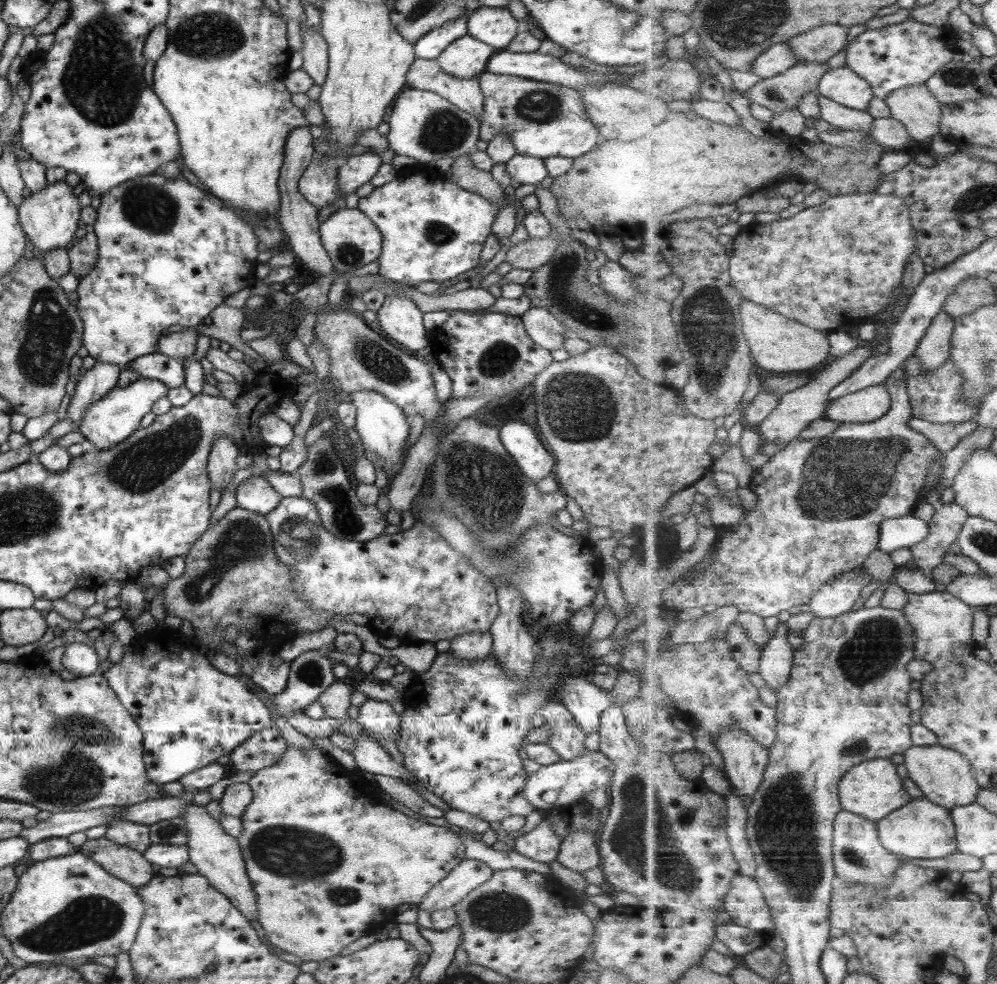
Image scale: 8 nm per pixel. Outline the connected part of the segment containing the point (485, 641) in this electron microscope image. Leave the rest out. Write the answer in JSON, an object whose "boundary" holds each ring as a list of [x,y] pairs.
{"boundary":[[[471,631],[450,640],[449,652],[459,660],[473,661],[484,659],[492,647],[492,636],[489,631]]]}

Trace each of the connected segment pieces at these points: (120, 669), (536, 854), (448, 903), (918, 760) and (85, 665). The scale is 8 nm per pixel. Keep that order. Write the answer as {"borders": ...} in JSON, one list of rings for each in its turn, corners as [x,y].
{"borders":[[[[131,648],[129,652],[123,653],[118,663],[103,673],[103,678],[117,700],[141,729],[142,761],[146,777],[153,784],[175,782],[183,775],[215,763],[216,758],[224,754],[228,754],[234,772],[250,772],[252,775],[275,764],[289,746],[274,726],[270,711],[263,702],[255,693],[249,692],[241,678],[221,673],[206,658],[199,658],[195,651],[191,658],[185,658],[185,664],[195,666],[173,666],[173,662],[181,660],[181,656],[183,648],[177,648],[175,656],[167,654],[165,648],[145,648],[143,654]]],[[[539,810],[539,813],[541,820],[532,830],[513,838],[514,851],[521,853],[526,859],[547,864],[554,860],[560,847],[560,838],[552,830],[550,819],[561,817],[561,810]]],[[[464,858],[427,892],[417,906],[428,913],[452,909],[471,890],[489,880],[491,875],[492,870],[482,862]]],[[[940,744],[924,747],[913,745],[903,755],[907,776],[919,785],[925,798],[950,810],[976,802],[981,786],[977,782],[972,764],[960,752]]],[[[66,643],[60,662],[63,668],[73,673],[76,678],[97,672],[95,649],[83,643]]]]}

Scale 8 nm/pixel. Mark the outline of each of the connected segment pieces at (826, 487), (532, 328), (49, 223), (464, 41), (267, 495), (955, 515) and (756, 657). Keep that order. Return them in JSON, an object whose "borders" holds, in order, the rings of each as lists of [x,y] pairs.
{"borders":[[[[906,362],[902,364],[893,374],[883,383],[892,396],[892,408],[890,412],[880,420],[871,423],[841,423],[839,428],[832,434],[824,438],[813,440],[793,440],[786,445],[777,454],[773,455],[769,461],[761,468],[755,468],[751,476],[749,488],[755,491],[758,496],[758,503],[755,508],[746,511],[745,518],[740,524],[725,526],[721,528],[718,536],[718,542],[711,546],[711,550],[703,560],[695,564],[681,578],[677,578],[674,572],[666,575],[663,586],[660,588],[657,597],[659,606],[667,611],[684,611],[688,608],[705,608],[708,604],[714,604],[717,608],[733,605],[742,612],[754,612],[763,618],[770,616],[779,616],[781,612],[791,610],[793,606],[809,604],[813,595],[829,584],[833,579],[851,572],[857,567],[862,566],[864,562],[880,547],[881,523],[895,517],[911,515],[920,499],[920,492],[924,488],[925,479],[929,475],[929,467],[935,463],[935,460],[942,458],[942,453],[927,436],[915,432],[909,421],[913,419],[913,408],[908,392],[908,372],[906,371]]],[[[529,307],[520,319],[526,336],[533,344],[548,351],[563,347],[566,330],[544,308]]],[[[64,180],[47,184],[45,188],[31,192],[16,208],[19,226],[35,250],[43,253],[67,247],[74,239],[75,232],[79,232],[77,222],[81,207],[72,189],[72,186],[68,186]]],[[[465,33],[450,42],[435,62],[442,72],[453,78],[476,79],[485,73],[485,64],[496,50]]],[[[257,472],[236,489],[236,506],[261,516],[271,512],[282,499]]],[[[955,500],[937,506],[929,521],[929,537],[911,549],[917,567],[930,571],[943,563],[945,553],[953,542],[957,543],[969,517],[970,514]]],[[[737,622],[729,627],[724,638],[732,645],[733,658],[741,665],[741,668],[744,668],[749,673],[758,673],[762,657],[762,646],[756,645],[749,638],[747,631],[743,630]]]]}

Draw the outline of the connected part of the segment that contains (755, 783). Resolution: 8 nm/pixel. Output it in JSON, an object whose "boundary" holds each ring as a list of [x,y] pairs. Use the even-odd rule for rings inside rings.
{"boundary":[[[739,727],[723,731],[716,740],[716,748],[722,755],[723,771],[734,788],[733,792],[736,795],[745,795],[751,798],[757,794],[770,761],[768,748],[759,744],[748,732],[742,731]]]}

